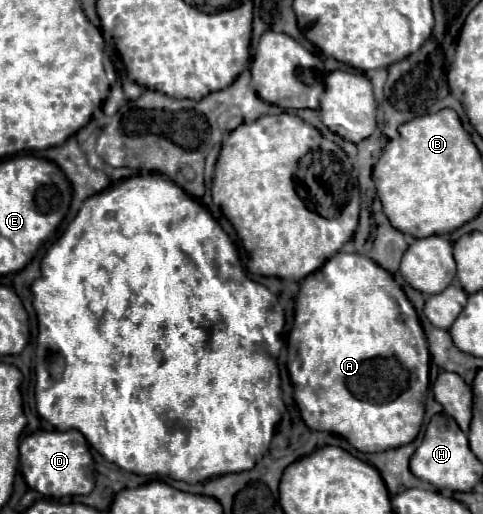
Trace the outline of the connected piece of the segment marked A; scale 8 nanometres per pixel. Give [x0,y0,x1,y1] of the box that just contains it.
[288,252,431,452]

